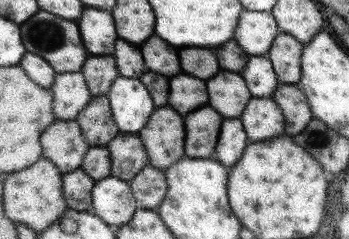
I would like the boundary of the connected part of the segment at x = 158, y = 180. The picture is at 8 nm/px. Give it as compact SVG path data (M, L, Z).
M146 166L129 182L139 209L155 210L166 194L164 172L153 166Z

